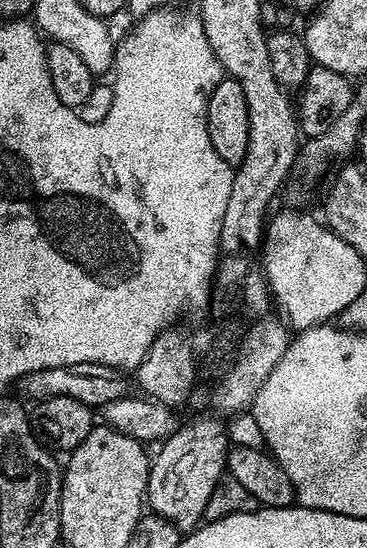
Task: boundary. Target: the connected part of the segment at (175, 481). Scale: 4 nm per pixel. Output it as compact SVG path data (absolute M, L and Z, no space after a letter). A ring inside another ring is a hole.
M199 420L196 424L184 423L178 435L171 436L158 445L159 453L154 453L151 460L151 473L147 479L145 493L146 503L150 511L157 516L163 516L173 526L180 530L191 530L204 519L203 511L209 502L209 494L213 494L213 486L225 474L229 441L226 435L221 434L221 424L215 420Z

